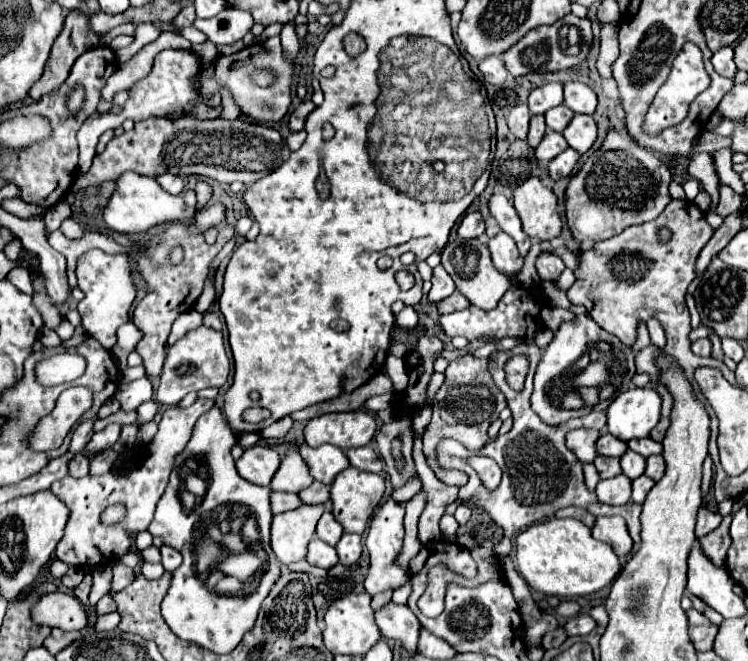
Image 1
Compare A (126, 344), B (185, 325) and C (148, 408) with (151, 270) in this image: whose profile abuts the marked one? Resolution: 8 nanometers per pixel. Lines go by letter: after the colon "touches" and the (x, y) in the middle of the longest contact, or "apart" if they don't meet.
A: touches (138, 329)
B: touches (173, 323)
C: touches (164, 362)

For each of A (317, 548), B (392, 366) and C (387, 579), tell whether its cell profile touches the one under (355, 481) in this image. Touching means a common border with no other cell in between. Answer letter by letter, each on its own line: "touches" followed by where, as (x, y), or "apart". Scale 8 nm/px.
A: apart
B: apart
C: touches (372, 518)

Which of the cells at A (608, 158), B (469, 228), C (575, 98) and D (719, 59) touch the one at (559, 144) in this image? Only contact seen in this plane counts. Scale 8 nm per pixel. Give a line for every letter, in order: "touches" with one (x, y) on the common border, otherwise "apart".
A: apart
B: apart
C: apart
D: apart

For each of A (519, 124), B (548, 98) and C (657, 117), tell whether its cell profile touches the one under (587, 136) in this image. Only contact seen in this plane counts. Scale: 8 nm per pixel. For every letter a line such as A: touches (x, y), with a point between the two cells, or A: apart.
A: apart
B: apart
C: apart

